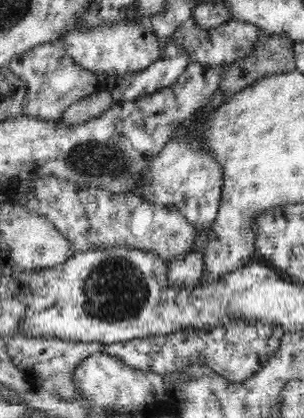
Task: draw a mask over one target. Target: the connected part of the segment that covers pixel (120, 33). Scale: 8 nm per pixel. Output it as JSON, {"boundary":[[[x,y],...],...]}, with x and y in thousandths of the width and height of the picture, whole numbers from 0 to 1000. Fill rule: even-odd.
{"boundary":[[[405,50],[405,55],[372,55],[372,60],[293,65],[293,69],[240,69],[214,81],[204,110],[217,129],[234,134],[260,160],[322,184],[339,182],[339,196],[355,182],[464,175],[523,141],[533,115],[497,60],[477,50]]]}

